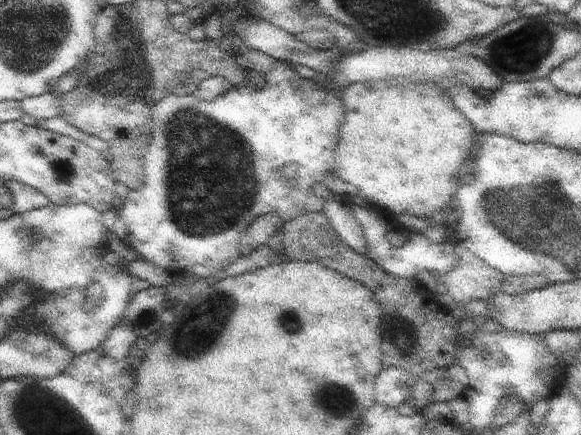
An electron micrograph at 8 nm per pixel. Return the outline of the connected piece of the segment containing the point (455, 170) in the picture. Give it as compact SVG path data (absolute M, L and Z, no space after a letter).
M373 80L347 84L344 86L344 102L346 102L346 122L340 130L340 144L336 148L336 174L338 178L346 180L360 190L373 205L380 206L384 210L390 210L397 216L399 214L416 215L417 217L430 219L434 212L444 212L450 202L454 200L454 194L465 178L466 168L460 168L464 164L464 158L470 154L470 150L476 148L477 130L475 126L456 108L452 97L447 90L440 88L437 84L396 84L385 80Z

